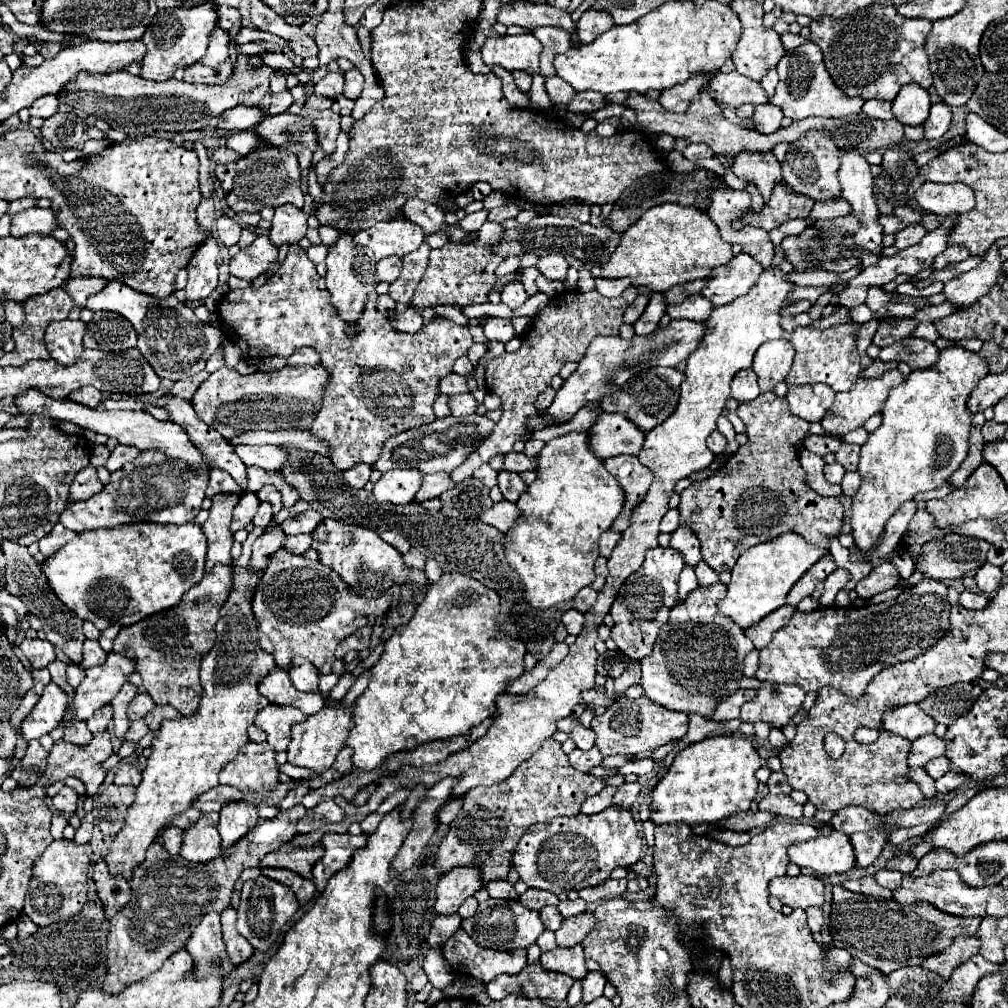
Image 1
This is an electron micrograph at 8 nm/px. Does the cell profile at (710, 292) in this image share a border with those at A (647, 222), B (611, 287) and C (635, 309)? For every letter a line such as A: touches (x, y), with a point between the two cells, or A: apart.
A: touches (719, 266)
B: apart
C: apart

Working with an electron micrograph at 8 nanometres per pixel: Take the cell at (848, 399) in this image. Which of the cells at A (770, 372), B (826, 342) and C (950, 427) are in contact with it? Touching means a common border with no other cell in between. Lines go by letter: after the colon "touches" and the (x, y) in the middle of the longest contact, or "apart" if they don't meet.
A: apart
B: touches (849, 388)
C: touches (889, 392)

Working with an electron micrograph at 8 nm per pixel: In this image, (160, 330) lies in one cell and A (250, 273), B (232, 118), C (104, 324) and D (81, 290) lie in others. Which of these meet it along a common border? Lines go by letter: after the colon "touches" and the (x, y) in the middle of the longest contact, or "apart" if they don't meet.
A: apart
B: apart
C: touches (124, 318)
D: touches (94, 294)

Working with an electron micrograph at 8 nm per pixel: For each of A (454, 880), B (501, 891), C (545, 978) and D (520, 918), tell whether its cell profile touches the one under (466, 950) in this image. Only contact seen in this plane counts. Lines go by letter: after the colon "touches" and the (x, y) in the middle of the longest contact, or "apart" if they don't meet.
A: apart
B: apart
C: touches (507, 973)
D: touches (488, 948)

